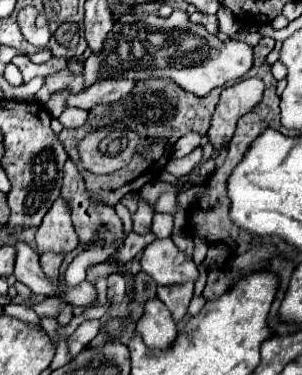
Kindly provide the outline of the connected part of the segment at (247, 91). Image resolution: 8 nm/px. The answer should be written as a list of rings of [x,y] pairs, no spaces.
[[[247,78],[221,92],[221,100],[213,112],[209,128],[209,140],[215,148],[221,148],[231,140],[237,120],[255,104],[251,102],[251,86],[263,86],[263,80]]]

